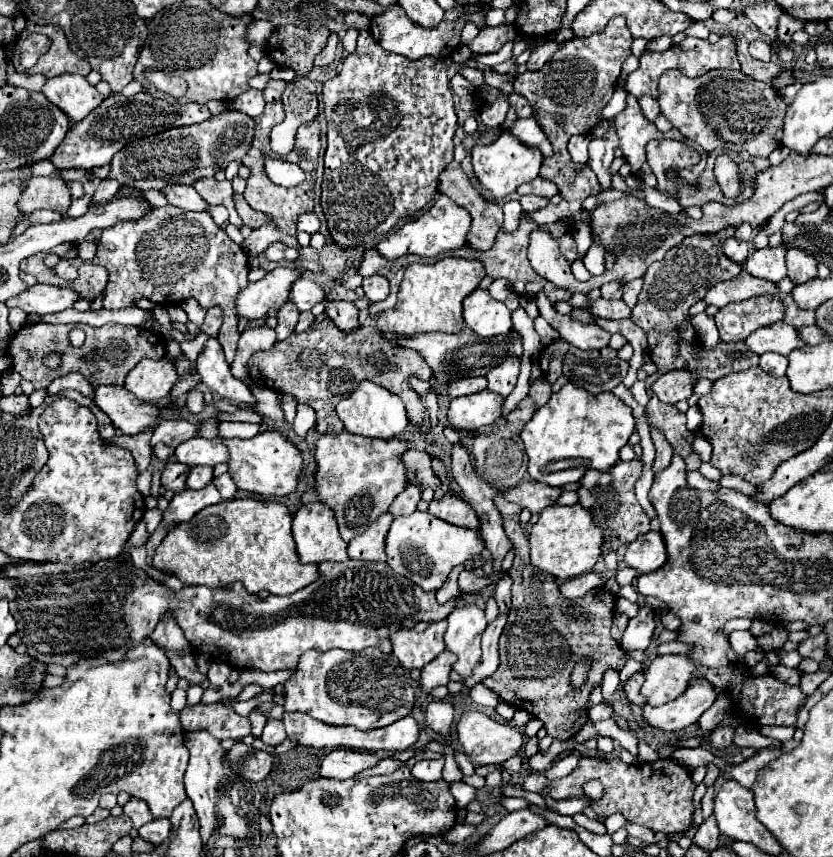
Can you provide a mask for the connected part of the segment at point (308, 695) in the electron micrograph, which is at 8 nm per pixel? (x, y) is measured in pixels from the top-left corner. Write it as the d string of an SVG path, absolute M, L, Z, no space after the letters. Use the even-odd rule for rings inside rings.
M367 647L363 651L341 651L331 649L327 653L321 651L307 651L297 663L293 677L285 683L285 711L299 711L307 713L309 717L323 721L327 725L353 725L357 729L379 729L387 727L401 717L409 715L415 705L415 687L413 679L403 665L393 655L385 655L377 647Z

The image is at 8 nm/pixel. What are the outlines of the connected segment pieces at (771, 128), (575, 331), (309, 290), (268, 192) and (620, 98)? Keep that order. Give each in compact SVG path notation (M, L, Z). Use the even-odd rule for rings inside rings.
M676 69L665 71L659 79L661 113L687 139L699 143L707 153L713 149L749 151L751 157L769 157L779 147L783 117L787 105L779 93L741 71L715 69L705 75L689 78Z
M539 293L537 297L537 307L539 307L539 315L555 329L559 331L561 339L569 341L571 345L579 347L579 349L603 349L609 345L609 333L603 331L601 327L597 327L595 323L585 325L581 321L573 321L567 315L561 315L555 311L555 307L551 305L551 301L545 297L545 293Z
M299 279L293 289L291 289L291 301L301 309L301 311L311 311L313 305L327 301L327 293L323 285L317 285L311 279Z
M281 101L279 103L267 103L265 105L265 111L255 119L255 135L253 135L253 141L251 141L251 149L247 151L247 155L243 157L243 165L247 165L251 169L251 177L247 179L247 189L245 189L245 199L247 203L259 211L259 213L265 213L279 229L287 231L289 235L295 235L295 221L299 217L299 213L305 213L305 211L313 211L313 189L311 185L305 181L293 189L285 189L285 187L279 187L275 183L271 183L271 179L265 175L263 171L263 155L261 151L269 151L269 131L271 127L275 125L275 109L277 107L283 107ZM267 123L269 129L267 129Z
M617 89L615 95L611 97L611 101L607 103L607 107L603 109L603 119L605 117L615 117L617 113L621 113L627 105L627 91L625 89Z

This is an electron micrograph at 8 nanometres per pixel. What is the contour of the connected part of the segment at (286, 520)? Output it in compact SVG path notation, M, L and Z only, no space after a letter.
M249 497L229 499L211 507L205 507L199 515L191 519L191 523L177 525L159 545L153 567L159 571L169 571L177 575L187 585L205 585L213 589L223 589L241 581L247 593L269 591L271 595L291 595L319 577L317 565L303 565L295 551L292 535L291 511L287 505L279 501L255 501Z

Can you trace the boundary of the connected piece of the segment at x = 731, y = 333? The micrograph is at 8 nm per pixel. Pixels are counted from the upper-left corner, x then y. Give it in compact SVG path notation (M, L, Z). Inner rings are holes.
M759 295L719 309L715 323L723 341L743 341L755 329L781 321L783 315L785 305L777 295Z

